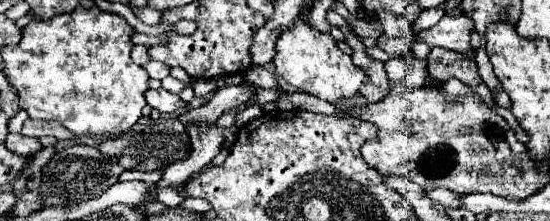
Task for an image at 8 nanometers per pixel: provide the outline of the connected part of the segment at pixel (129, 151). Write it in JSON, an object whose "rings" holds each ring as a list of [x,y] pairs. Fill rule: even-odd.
{"rings":[[[178,112],[166,114],[160,120],[150,120],[148,124],[134,124],[126,134],[118,134],[118,138],[104,138],[98,144],[104,156],[116,158],[124,170],[138,170],[138,172],[152,172],[158,168],[166,168],[176,160],[186,160],[192,152],[192,144],[186,132],[186,126],[180,122]]]}

